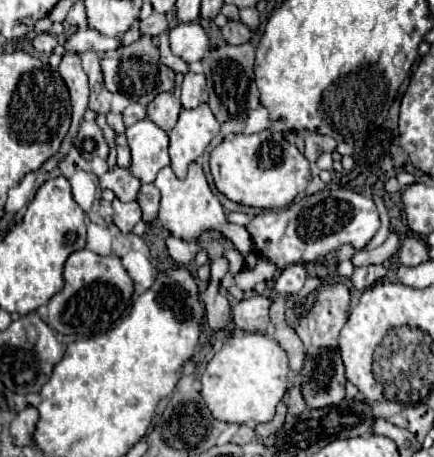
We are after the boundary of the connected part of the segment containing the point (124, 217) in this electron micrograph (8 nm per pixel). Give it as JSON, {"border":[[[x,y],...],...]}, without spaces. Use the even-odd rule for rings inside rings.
{"border":[[[120,199],[112,201],[114,207],[114,225],[122,231],[122,233],[130,233],[132,227],[142,219],[142,211],[138,201],[130,201],[130,203],[122,203]]]}

